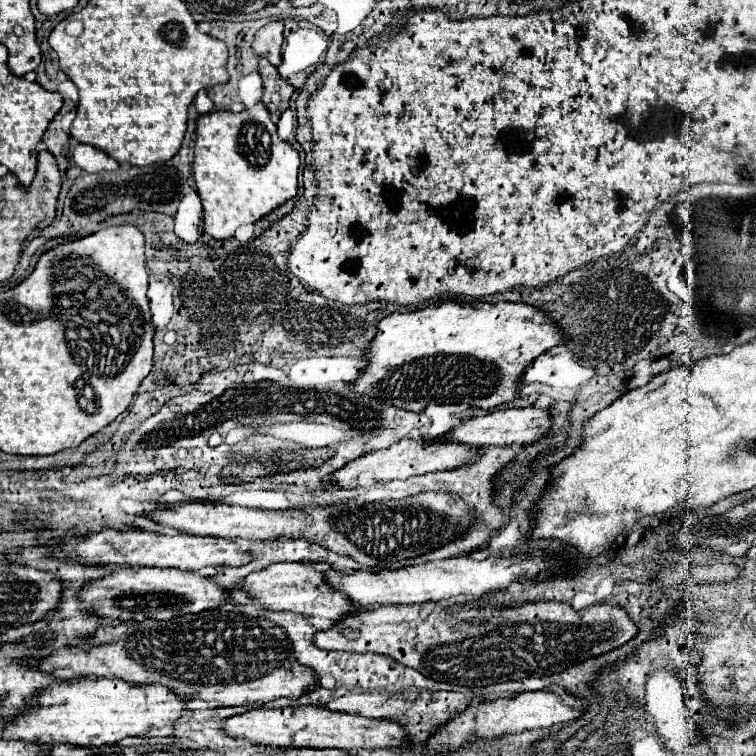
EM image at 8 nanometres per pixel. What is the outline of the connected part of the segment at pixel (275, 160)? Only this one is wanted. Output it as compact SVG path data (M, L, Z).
M257 104L253 106L251 110L243 110L239 114L233 114L233 112L215 112L215 114L203 114L197 122L197 140L195 140L195 158L193 158L193 176L195 176L195 182L197 182L197 194L203 202L203 224L205 224L205 232L209 236L213 236L215 240L227 240L233 236L233 232L237 230L237 226L241 224L255 224L259 222L261 218L265 218L267 214L271 214L275 208L279 208L281 204L285 204L287 200L295 198L297 196L297 170L299 170L299 154L283 140L279 140L277 136L277 126L273 124L269 112L265 110L263 104Z

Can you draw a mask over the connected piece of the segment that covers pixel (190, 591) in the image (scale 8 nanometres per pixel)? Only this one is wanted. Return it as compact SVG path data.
M141 568L139 572L113 570L109 576L89 582L81 590L79 598L85 604L95 604L99 618L121 618L121 620L139 620L141 622L141 620L147 620L147 618L171 620L171 618L185 616L185 614L199 614L203 610L213 610L213 608L219 608L219 606L227 604L231 600L231 594L229 594L227 588L217 584L213 578L203 578L203 576L193 574L193 572L183 572L183 570L177 570L177 568Z

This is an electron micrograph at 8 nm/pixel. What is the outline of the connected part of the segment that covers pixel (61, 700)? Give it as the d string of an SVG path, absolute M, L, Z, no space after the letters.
M79 678L71 684L55 684L43 690L37 696L37 706L31 708L29 714L19 716L17 722L9 722L5 728L5 738L17 738L27 742L43 742L43 744L73 744L73 746L103 746L115 744L127 736L145 736L151 728L165 728L175 724L183 712L187 712L187 698L177 696L171 688L161 684L127 684L123 680L107 680L107 678Z

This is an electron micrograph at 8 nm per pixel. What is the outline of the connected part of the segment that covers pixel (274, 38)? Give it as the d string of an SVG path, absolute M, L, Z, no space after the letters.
M271 22L263 26L253 42L253 50L259 58L267 58L273 66L281 64L281 44L283 44L283 22Z

